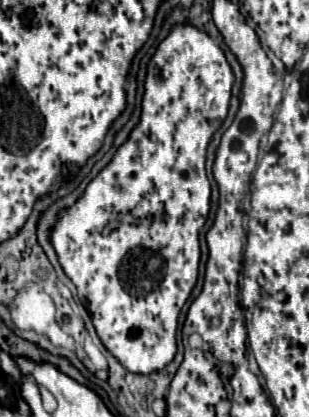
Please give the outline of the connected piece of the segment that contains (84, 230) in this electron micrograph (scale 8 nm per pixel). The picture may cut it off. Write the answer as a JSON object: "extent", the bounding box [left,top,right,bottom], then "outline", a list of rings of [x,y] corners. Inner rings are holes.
{"extent":[51,23,235,375],"outline":[[[179,23],[175,25],[169,35],[159,43],[155,55],[151,57],[147,65],[147,77],[145,77],[145,93],[143,93],[143,103],[141,103],[141,119],[135,125],[135,129],[129,133],[127,141],[117,149],[113,155],[111,163],[99,171],[99,175],[85,187],[81,197],[75,201],[75,205],[61,209],[59,217],[51,229],[51,245],[59,257],[59,263],[65,271],[65,275],[73,281],[77,287],[79,301],[85,305],[85,309],[91,313],[91,321],[97,329],[97,335],[101,343],[107,347],[107,351],[131,373],[143,373],[149,375],[153,371],[161,371],[165,365],[169,365],[177,353],[177,317],[185,301],[189,299],[193,287],[197,285],[197,275],[199,275],[199,259],[201,259],[201,247],[199,247],[199,231],[203,229],[209,209],[211,209],[211,185],[205,173],[205,161],[207,161],[207,147],[221,127],[223,119],[227,117],[229,111],[229,101],[231,101],[231,87],[235,83],[233,71],[225,59],[225,53],[219,49],[219,45],[201,29],[193,25]]]}

